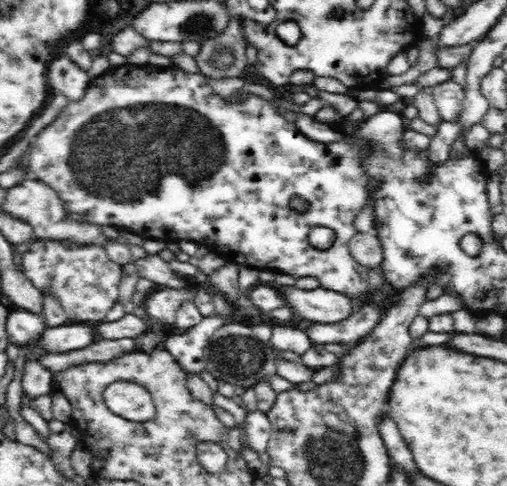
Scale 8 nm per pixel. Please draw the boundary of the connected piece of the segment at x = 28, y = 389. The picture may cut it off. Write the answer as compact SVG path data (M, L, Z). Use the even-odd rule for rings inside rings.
M38 360L25 363L21 382L22 392L30 399L39 398L43 394L51 395L56 390L54 372L45 368Z

